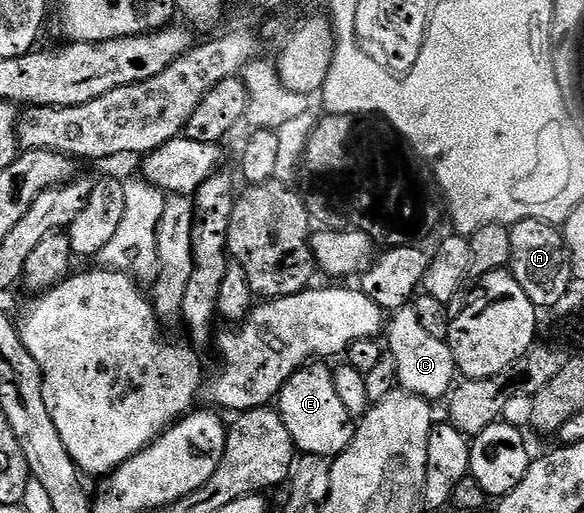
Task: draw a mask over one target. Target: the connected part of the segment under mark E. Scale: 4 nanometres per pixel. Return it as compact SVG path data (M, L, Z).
M313 362L301 368L295 375L281 387L279 397L279 411L283 422L293 438L293 443L298 449L307 455L321 455L328 458L336 458L351 446L355 431L354 417L350 416L347 406L343 406L343 398L339 398L339 390L335 390L333 372L325 369L321 362Z

